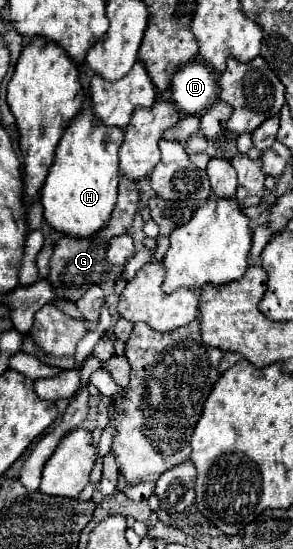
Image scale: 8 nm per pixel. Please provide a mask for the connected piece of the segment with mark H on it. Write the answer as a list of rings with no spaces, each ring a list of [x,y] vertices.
[[[84,109],[78,113],[78,117],[74,117],[56,147],[56,157],[40,197],[44,219],[54,231],[78,239],[90,239],[106,227],[118,197],[118,149],[122,141],[124,131],[98,125],[90,109]]]

